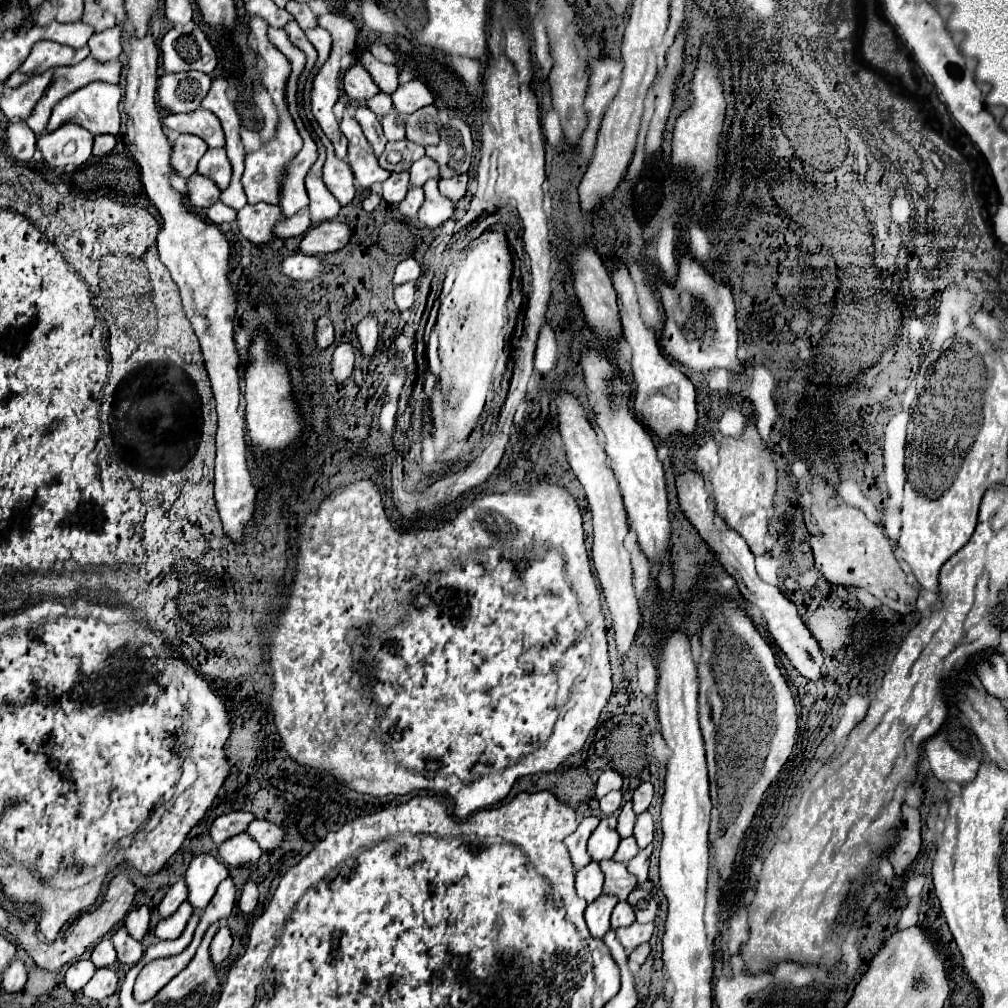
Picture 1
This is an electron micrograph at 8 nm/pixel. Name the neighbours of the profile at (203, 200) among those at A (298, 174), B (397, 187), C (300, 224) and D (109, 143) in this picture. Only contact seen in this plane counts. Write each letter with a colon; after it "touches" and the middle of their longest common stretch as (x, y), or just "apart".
A: apart
B: apart
C: apart
D: apart

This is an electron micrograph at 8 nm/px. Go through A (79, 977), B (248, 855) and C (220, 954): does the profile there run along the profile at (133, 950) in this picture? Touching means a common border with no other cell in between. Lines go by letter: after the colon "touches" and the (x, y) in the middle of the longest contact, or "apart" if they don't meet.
A: apart
B: apart
C: apart

